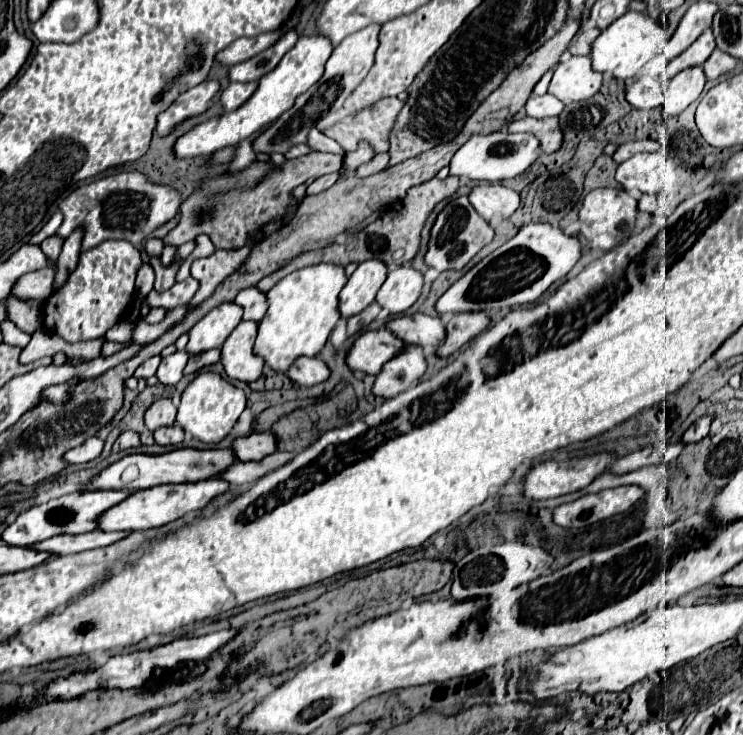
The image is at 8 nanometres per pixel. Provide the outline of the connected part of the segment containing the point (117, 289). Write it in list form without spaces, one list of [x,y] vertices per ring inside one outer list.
[[[107,240],[91,250],[85,250],[81,254],[81,262],[69,274],[67,282],[47,298],[51,300],[51,310],[43,308],[45,328],[69,342],[103,336],[127,314],[129,306],[135,302],[135,272],[137,250],[133,246],[125,248],[123,240]]]

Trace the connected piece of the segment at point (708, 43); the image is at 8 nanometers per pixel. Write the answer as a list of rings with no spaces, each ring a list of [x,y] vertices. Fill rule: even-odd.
[[[707,28],[683,54],[679,54],[677,58],[673,58],[667,64],[667,74],[675,76],[675,74],[679,74],[685,68],[701,66],[711,56],[713,48],[715,48],[715,38],[713,38],[713,32]]]

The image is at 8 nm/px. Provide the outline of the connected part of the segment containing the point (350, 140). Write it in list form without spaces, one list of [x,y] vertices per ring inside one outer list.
[[[395,96],[383,98],[371,108],[337,122],[325,130],[325,134],[337,141],[346,152],[354,151],[362,140],[369,142],[375,152],[387,152],[389,134],[397,122],[401,106],[403,102]]]

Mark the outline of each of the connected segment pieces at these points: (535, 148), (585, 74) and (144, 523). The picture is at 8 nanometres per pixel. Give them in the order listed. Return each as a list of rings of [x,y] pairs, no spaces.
[[[507,128],[487,136],[469,138],[451,160],[451,174],[481,182],[501,182],[523,174],[539,156],[539,140],[533,134],[509,134]]]
[[[571,56],[571,60],[559,62],[549,92],[557,96],[563,104],[579,102],[595,96],[603,84],[603,74],[591,70],[589,56]]]
[[[209,478],[209,480],[201,480],[201,482],[189,482],[189,484],[165,484],[165,486],[147,488],[147,490],[135,490],[135,492],[131,492],[131,498],[119,502],[119,506],[111,506],[111,510],[107,510],[107,514],[103,514],[103,518],[99,518],[99,530],[133,532],[133,530],[159,528],[159,526],[165,526],[191,512],[203,510],[211,498],[227,492],[227,488],[229,488],[227,482],[223,482],[219,478]]]

